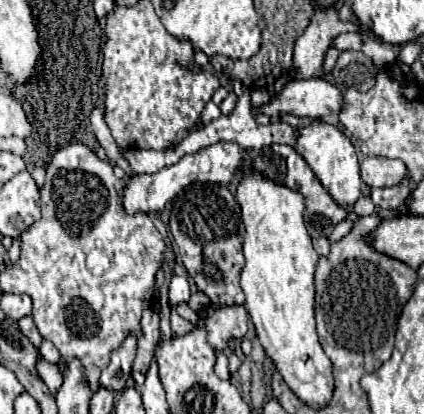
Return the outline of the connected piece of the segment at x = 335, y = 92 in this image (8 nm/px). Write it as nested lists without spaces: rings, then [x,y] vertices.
[[[318,77],[318,79],[306,79],[306,81],[290,81],[282,93],[274,95],[272,101],[254,113],[264,113],[268,117],[278,117],[282,113],[294,113],[294,115],[308,115],[308,117],[328,117],[332,113],[342,111],[342,91]]]

